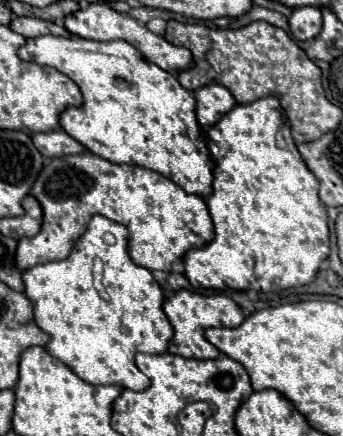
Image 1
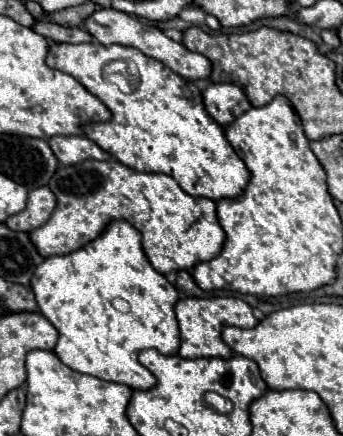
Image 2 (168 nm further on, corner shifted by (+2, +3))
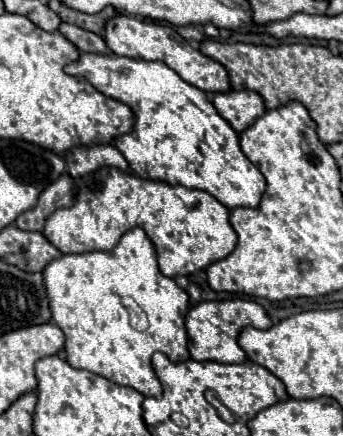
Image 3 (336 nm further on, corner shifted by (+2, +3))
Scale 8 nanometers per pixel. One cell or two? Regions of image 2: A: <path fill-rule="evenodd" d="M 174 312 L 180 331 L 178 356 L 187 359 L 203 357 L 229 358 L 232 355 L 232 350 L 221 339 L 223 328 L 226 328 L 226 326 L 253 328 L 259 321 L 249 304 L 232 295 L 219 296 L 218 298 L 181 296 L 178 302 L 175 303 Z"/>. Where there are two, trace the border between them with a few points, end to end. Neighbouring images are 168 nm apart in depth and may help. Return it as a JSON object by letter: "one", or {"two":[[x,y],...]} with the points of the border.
{"A":"one"}

